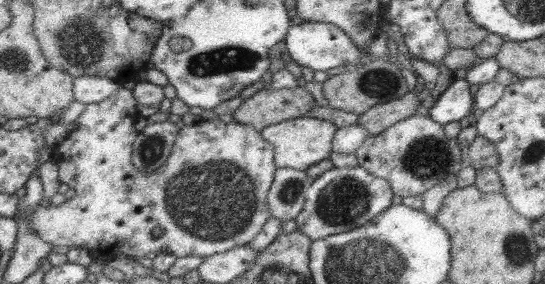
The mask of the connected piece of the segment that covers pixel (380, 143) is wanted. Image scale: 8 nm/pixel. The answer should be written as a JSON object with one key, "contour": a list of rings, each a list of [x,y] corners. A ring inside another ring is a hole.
{"contour":[[[415,114],[395,122],[380,134],[366,137],[355,156],[358,166],[366,168],[372,176],[387,180],[392,193],[402,198],[422,195],[447,176],[457,175],[467,163],[465,152],[455,138],[446,136],[441,124]]]}

